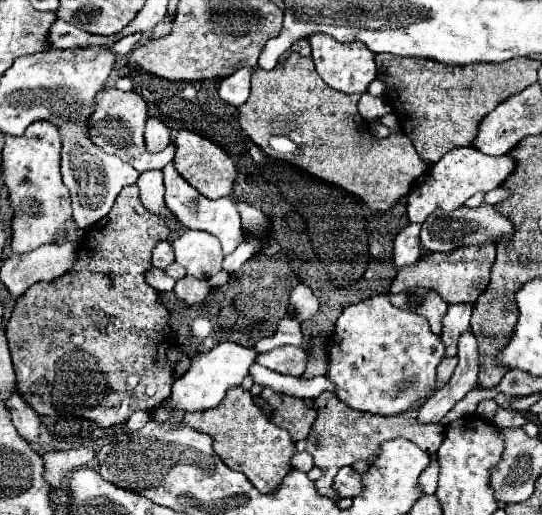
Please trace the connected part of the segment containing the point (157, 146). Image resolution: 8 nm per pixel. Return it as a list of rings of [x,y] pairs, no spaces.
[[[149,118],[145,126],[145,144],[149,152],[161,152],[169,146],[171,142],[171,132],[169,128],[159,120],[159,118]]]

